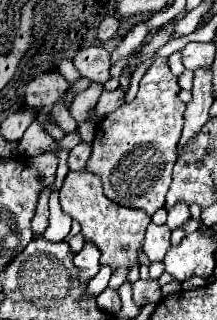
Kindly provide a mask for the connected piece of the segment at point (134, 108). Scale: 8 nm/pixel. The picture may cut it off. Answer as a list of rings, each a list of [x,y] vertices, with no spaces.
[[[159,58],[141,78],[137,98],[131,104],[119,106],[97,124],[87,170],[101,178],[105,196],[115,204],[141,208],[149,216],[163,208],[171,184],[171,170],[177,160],[175,146],[183,128],[185,104],[177,96],[179,90],[181,88],[167,66],[167,60]]]

